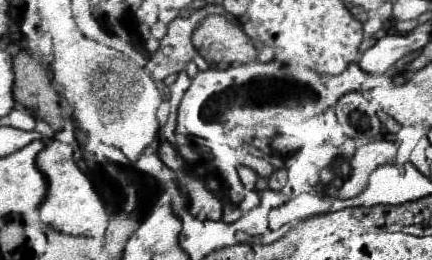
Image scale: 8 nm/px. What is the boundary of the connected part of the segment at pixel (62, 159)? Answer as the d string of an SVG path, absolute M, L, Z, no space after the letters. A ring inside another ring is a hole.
M53 140L37 154L37 168L45 174L49 182L47 196L39 206L41 222L63 234L101 238L107 230L107 208L101 196L97 194L97 190L93 188L91 180L75 164L71 154L73 154L73 148L59 140Z

